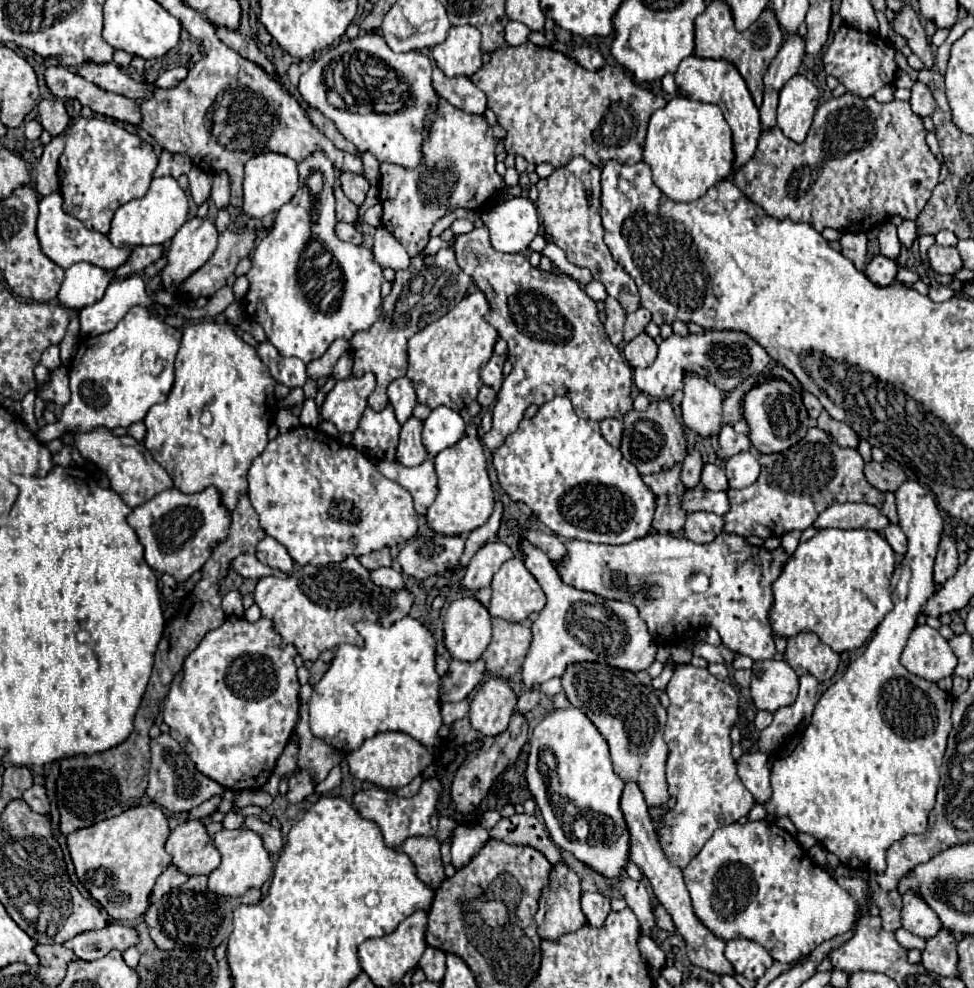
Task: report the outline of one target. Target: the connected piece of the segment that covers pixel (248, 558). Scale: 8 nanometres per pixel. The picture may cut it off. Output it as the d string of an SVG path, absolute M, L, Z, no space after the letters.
M241 554L239 558L235 558L235 562L231 562L231 568L239 576L243 576L243 578L255 578L255 580L259 580L263 576L271 576L271 574L273 576L287 576L287 574L275 570L275 568L269 568L269 566L261 564L253 554Z

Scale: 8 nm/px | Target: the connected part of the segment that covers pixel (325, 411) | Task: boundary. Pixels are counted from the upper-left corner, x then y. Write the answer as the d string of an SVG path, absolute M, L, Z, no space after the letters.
M373 374L339 380L321 406L323 420L333 422L341 434L355 430L355 426L359 426L361 422L363 410L367 408L367 398L373 390L375 390Z

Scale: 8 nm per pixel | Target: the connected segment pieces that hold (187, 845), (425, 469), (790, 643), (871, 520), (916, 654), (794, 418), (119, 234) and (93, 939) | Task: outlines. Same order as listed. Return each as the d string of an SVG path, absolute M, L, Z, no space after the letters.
M187 820L187 822L179 824L169 834L169 838L165 842L165 850L171 854L171 864L187 876L209 876L221 862L221 854L211 844L209 834L205 832L205 826L199 820Z
M427 458L423 464L415 468L407 468L397 462L383 460L379 462L379 470L383 476L401 484L405 490L409 490L409 494L413 496L417 514L425 514L427 508L433 504L437 496L437 476L433 468L433 460Z
M799 632L787 638L785 660L797 672L797 676L811 674L819 682L831 680L839 666L839 654L819 640L815 632Z
M839 504L829 506L819 514L819 518L813 522L813 528L825 530L825 528L869 528L883 532L887 528L889 520L871 504Z
M917 624L901 654L901 664L919 678L939 682L953 674L957 658L939 630L927 624Z
M771 378L761 386L753 388L751 392L747 392L743 400L743 416L751 428L749 440L761 454L783 452L795 446L795 442L799 442L809 428L807 426L809 416L801 402L801 390L795 390L785 380L777 380L777 378Z
M171 176L153 178L151 188L143 198L127 202L115 212L115 218L111 222L109 240L113 242L113 246L119 246L119 248L165 244L175 236L175 232L183 226L183 222L187 222L187 214L189 214L187 196L177 186L175 178L171 178Z
M107 924L103 930L93 930L93 932L83 932L77 934L75 938L67 940L63 946L73 950L77 960L93 962L103 956L107 956L111 950L125 952L129 946L137 944L137 934L133 928L123 926L123 924Z

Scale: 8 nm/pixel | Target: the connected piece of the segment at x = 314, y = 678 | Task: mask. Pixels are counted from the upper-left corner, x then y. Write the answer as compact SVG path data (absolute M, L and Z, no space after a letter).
M327 650L327 652L323 652L323 654L313 662L313 666L311 666L311 670L309 670L309 672L311 672L311 678L309 678L309 684L311 684L311 686L313 686L315 682L319 682L319 678L327 672L331 660L333 660L333 652Z

